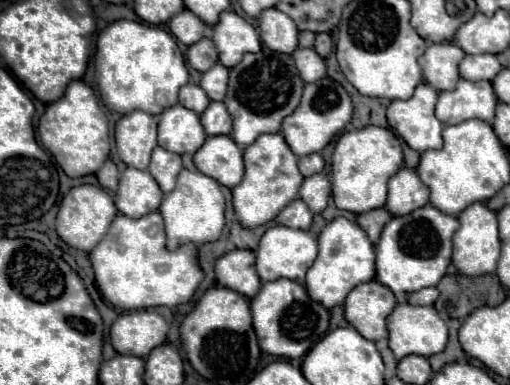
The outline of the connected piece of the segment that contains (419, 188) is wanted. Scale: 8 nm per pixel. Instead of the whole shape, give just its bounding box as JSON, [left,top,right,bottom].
[386,167,428,217]

